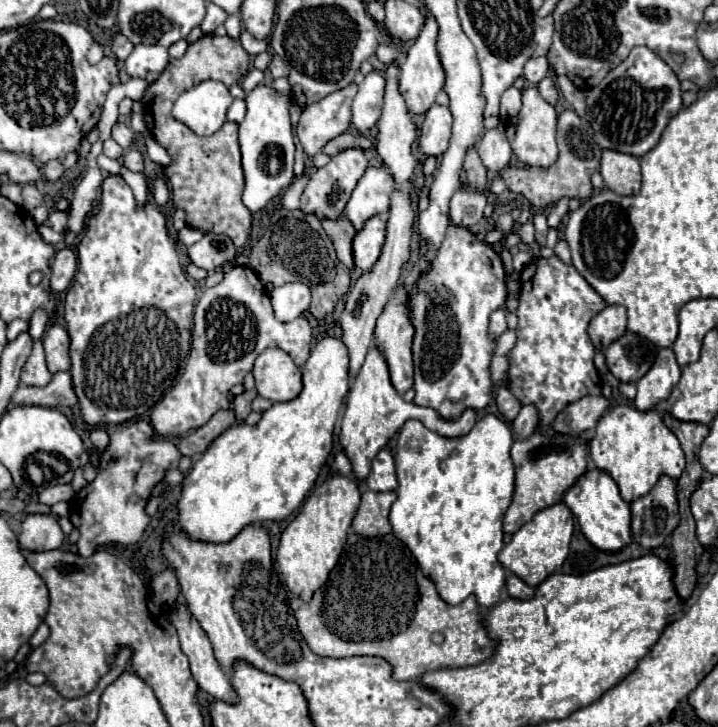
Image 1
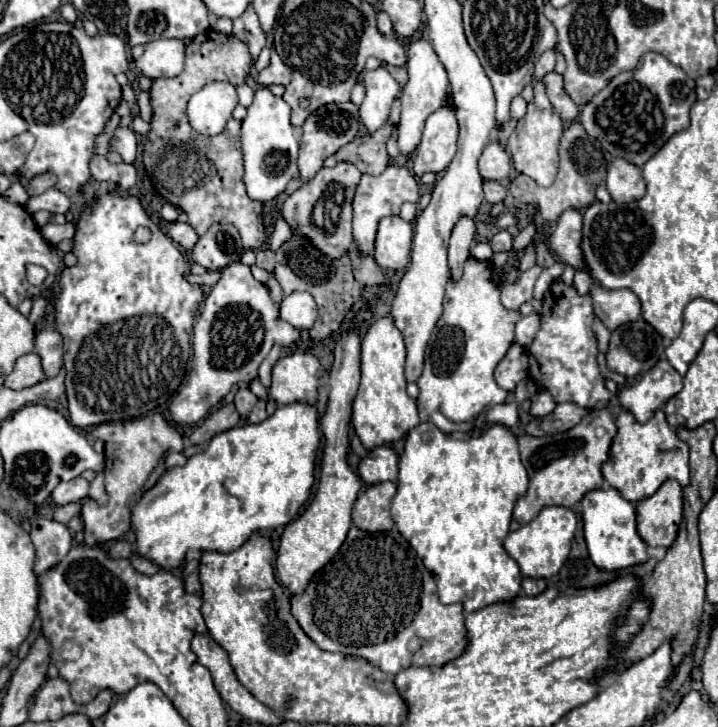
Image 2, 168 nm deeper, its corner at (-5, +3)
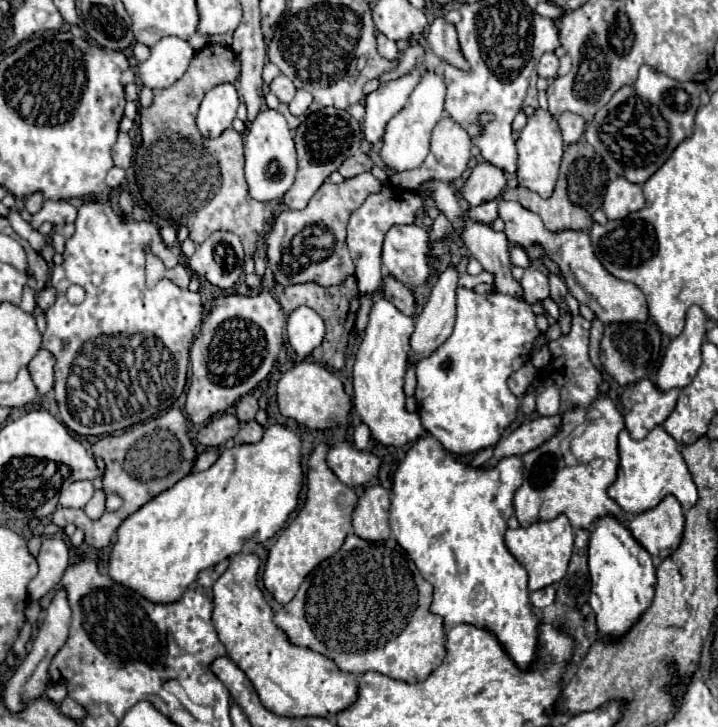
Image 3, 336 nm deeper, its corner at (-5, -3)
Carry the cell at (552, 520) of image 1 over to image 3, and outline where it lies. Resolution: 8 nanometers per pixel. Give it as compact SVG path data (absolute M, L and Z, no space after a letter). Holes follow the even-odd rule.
M560 516L550 522L536 522L528 528L516 528L506 532L506 546L512 556L528 570L528 590L542 590L554 582L560 582L568 570L568 562L574 550L574 528L568 518Z

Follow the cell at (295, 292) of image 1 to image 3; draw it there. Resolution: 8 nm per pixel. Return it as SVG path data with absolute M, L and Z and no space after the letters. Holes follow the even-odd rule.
M300 306L288 316L288 342L300 358L306 358L314 348L318 348L324 334L324 320L312 308Z

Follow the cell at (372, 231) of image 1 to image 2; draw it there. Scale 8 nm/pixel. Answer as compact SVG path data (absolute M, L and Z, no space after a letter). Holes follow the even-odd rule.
M388 216L380 220L374 260L382 270L400 270L410 262L412 250L412 224L400 216Z

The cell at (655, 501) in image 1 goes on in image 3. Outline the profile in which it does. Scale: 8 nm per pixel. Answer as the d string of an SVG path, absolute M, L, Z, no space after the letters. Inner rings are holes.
M666 496L656 508L634 516L634 520L628 524L628 530L650 556L668 558L682 540L682 506L674 496Z

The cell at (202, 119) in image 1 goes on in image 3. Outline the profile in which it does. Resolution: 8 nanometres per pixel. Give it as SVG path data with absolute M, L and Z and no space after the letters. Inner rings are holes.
M220 84L206 92L198 110L198 130L206 138L218 138L232 126L238 110L238 92L234 84Z

